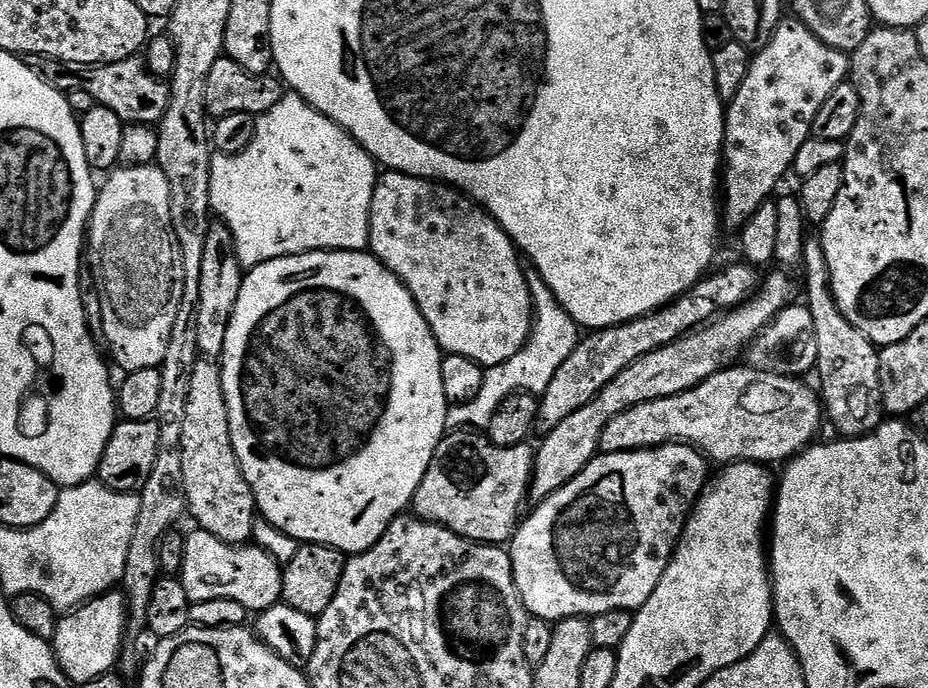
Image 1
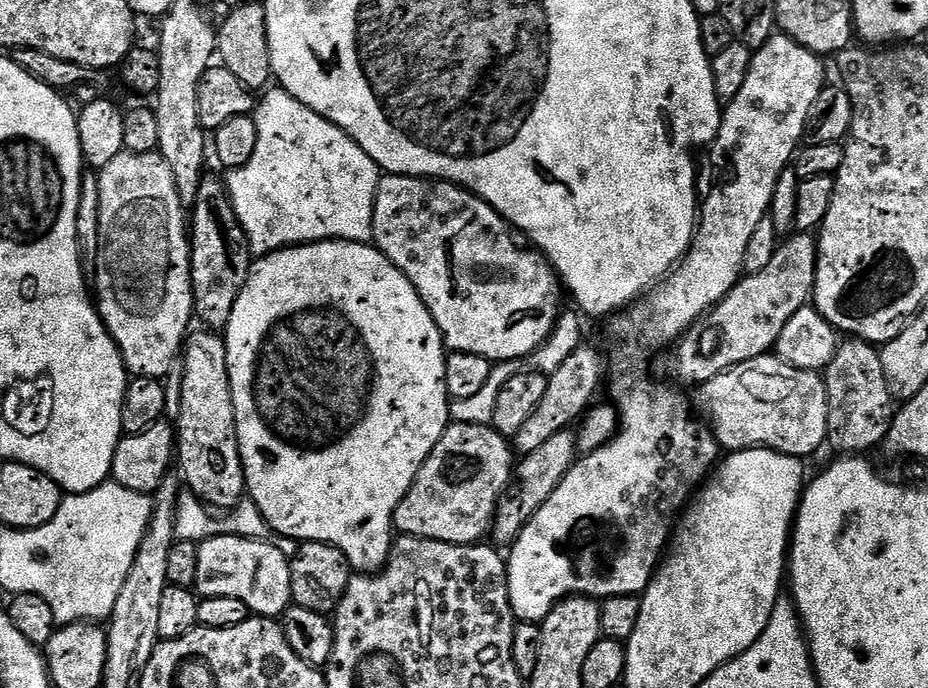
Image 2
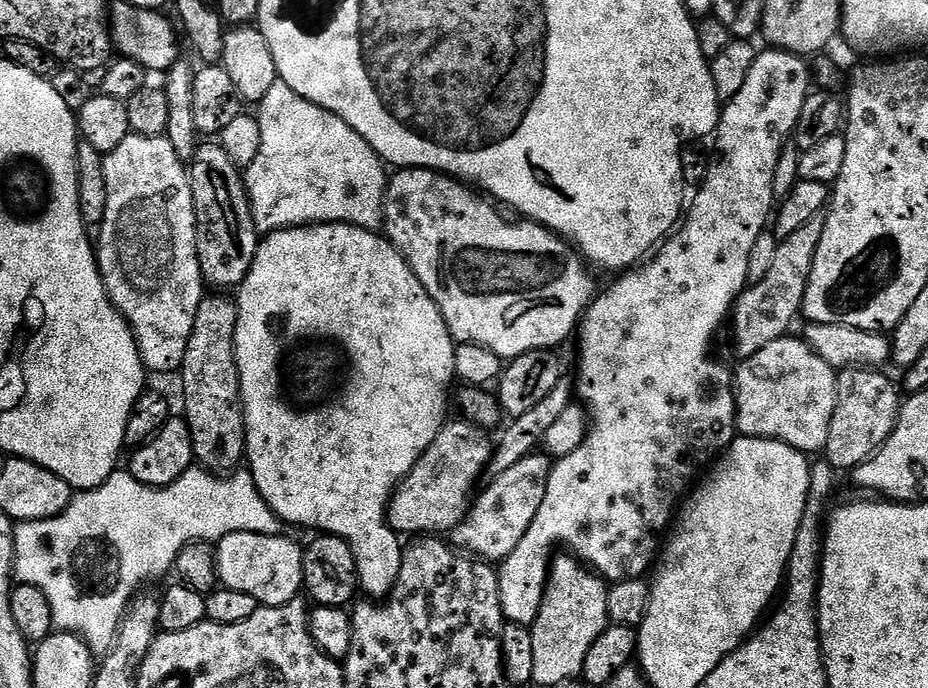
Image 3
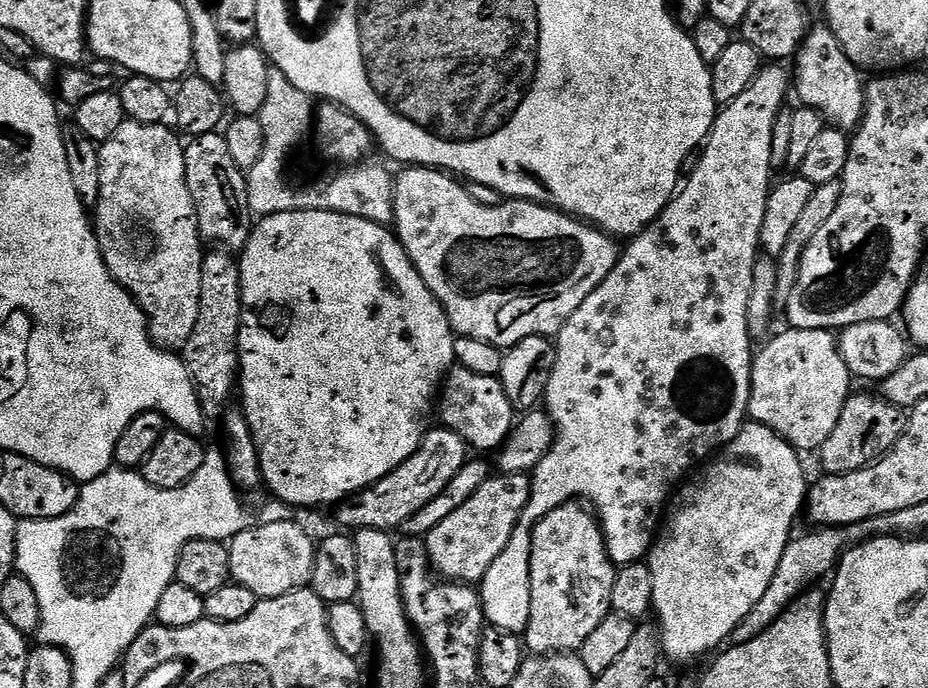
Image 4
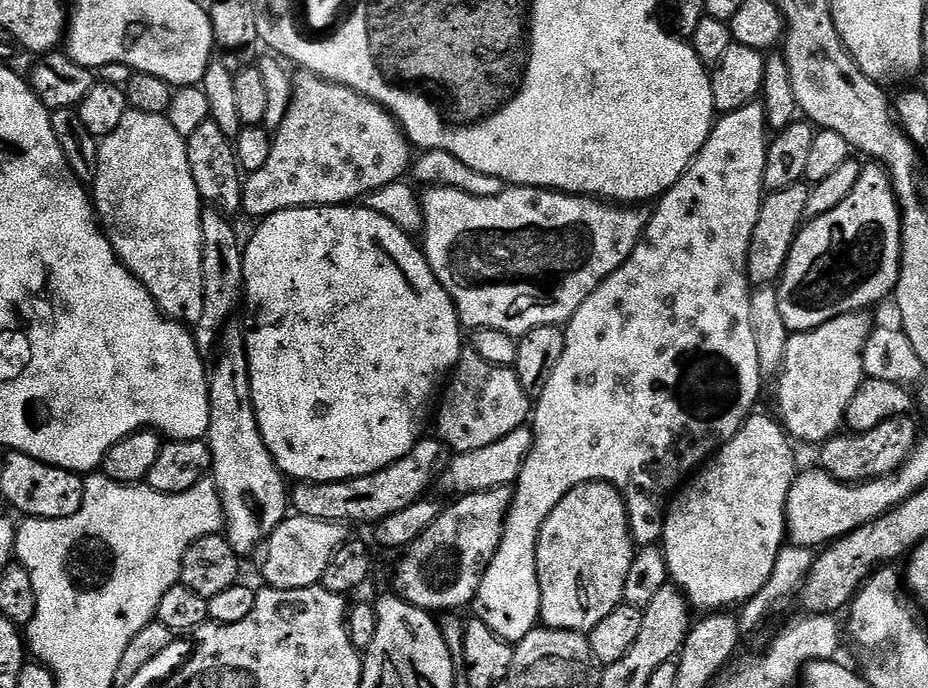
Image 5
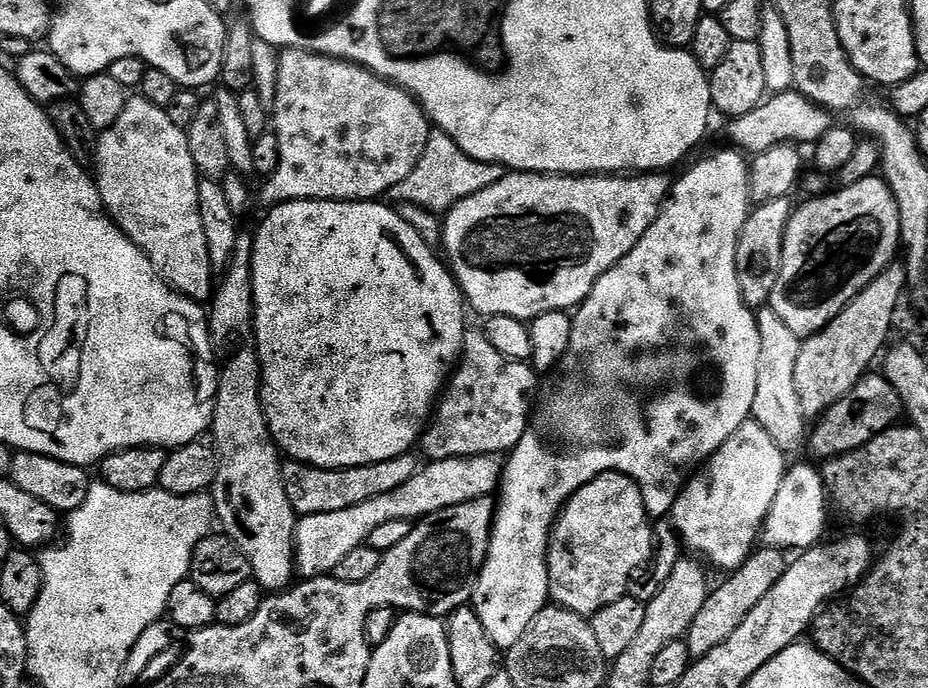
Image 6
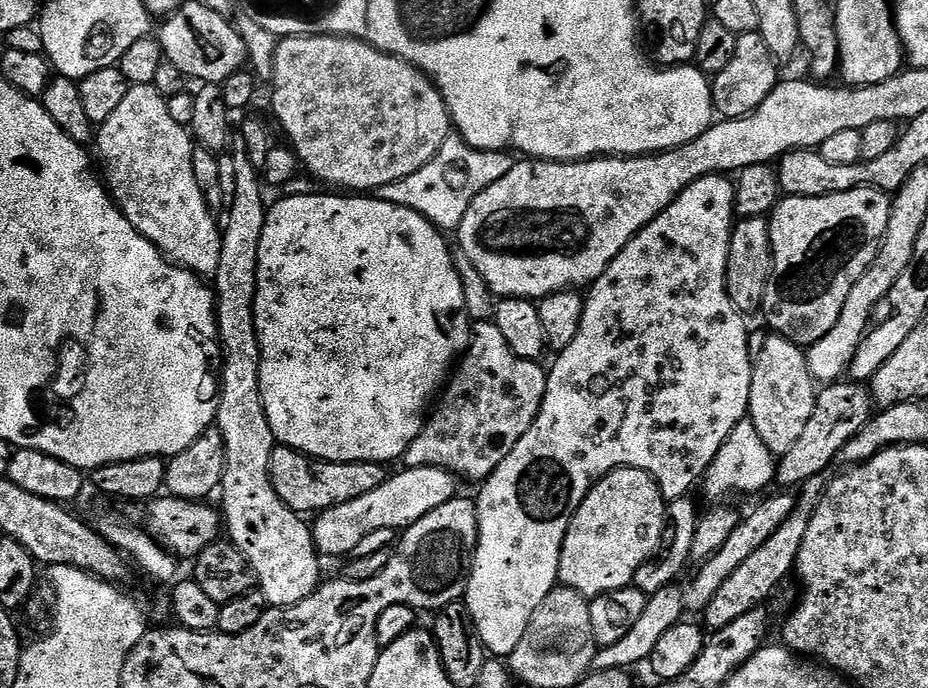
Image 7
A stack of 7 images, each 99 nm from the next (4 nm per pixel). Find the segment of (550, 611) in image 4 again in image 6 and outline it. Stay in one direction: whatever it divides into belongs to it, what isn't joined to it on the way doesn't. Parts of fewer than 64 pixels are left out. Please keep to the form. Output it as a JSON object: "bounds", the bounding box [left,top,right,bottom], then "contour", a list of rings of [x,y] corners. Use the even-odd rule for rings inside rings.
{"bounds":[548,472,654,618],"contour":[[[604,472],[566,501],[548,537],[548,594],[553,605],[591,618],[602,606],[627,596],[630,574],[640,571],[652,559],[654,524],[651,519],[648,521],[650,509],[644,504],[644,494],[625,472]]]}

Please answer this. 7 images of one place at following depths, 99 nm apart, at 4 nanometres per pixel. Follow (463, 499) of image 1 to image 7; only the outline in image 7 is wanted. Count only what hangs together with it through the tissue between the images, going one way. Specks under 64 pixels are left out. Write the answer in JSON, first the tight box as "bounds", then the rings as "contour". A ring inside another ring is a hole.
{"bounds":[270,446,390,514],"contour":[[[278,446],[272,452],[270,462],[270,478],[278,498],[290,506],[290,510],[301,514],[319,514],[327,508],[342,506],[342,502],[350,502],[354,498],[362,498],[362,494],[370,494],[382,482],[386,482],[390,472],[378,462],[330,462],[316,460],[292,448]]]}

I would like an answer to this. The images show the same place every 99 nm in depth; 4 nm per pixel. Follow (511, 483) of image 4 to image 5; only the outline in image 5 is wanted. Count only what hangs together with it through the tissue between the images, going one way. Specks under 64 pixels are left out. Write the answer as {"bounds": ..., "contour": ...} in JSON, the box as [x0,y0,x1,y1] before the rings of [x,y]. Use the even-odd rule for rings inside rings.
{"bounds":[392,487,512,614],"contour":[[[511,487],[495,488],[485,492],[471,492],[468,496],[459,497],[452,505],[445,507],[430,526],[426,526],[426,534],[418,538],[409,548],[403,549],[400,561],[396,564],[396,573],[392,576],[395,595],[400,596],[415,608],[433,614],[452,614],[456,608],[464,608],[476,599],[476,591],[484,577],[484,571],[492,561],[492,555],[498,550],[504,533],[504,523],[512,505]]]}

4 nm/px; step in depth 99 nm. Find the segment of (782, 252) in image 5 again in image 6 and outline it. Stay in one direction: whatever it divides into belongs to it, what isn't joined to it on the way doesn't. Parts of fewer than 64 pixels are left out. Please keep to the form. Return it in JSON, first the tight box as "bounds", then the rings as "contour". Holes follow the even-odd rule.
{"bounds":[736,198,794,310],"contour":[[[778,198],[778,202],[757,204],[751,209],[738,234],[736,247],[736,273],[738,274],[738,290],[744,303],[753,310],[759,310],[768,304],[770,294],[774,290],[774,282],[778,282],[778,270],[782,262],[782,242],[784,227],[794,211],[793,201],[789,198]]]}

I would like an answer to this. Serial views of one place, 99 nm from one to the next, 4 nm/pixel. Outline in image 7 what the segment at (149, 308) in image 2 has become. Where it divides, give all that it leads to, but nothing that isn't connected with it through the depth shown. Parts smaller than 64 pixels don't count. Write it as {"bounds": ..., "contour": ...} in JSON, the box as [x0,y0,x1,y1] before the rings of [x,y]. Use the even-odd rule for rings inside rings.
{"bounds":[94,84,222,278],"contour":[[[151,84],[131,85],[126,94],[126,98],[122,98],[122,103],[116,107],[114,114],[110,114],[110,118],[106,118],[106,122],[99,125],[98,131],[94,136],[94,148],[100,151],[100,160],[104,163],[104,172],[102,171],[103,179],[110,189],[112,199],[116,201],[116,207],[120,209],[120,213],[123,214],[158,251],[163,252],[171,263],[179,264],[181,268],[188,268],[201,278],[212,278],[215,277],[216,271],[218,270],[218,258],[222,258],[222,228],[218,220],[216,224],[215,218],[212,217],[215,216],[213,209],[209,208],[206,198],[198,186],[198,178],[194,178],[194,162],[192,161],[193,147],[194,140],[190,135],[189,129],[185,127],[185,125],[174,122],[174,118],[170,118],[167,99],[156,88],[152,87]]]}

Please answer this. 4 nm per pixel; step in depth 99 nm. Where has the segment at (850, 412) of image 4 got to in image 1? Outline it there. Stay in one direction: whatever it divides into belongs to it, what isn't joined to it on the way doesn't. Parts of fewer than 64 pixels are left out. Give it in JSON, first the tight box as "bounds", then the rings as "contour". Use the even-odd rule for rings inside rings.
{"bounds":[802,238,886,438],"contour":[[[808,238],[804,241],[804,263],[802,265],[802,273],[804,272],[804,284],[802,280],[802,288],[808,291],[808,300],[806,299],[806,307],[814,314],[814,326],[816,337],[818,338],[818,358],[816,359],[815,371],[820,372],[820,388],[819,395],[822,397],[823,407],[826,409],[826,416],[832,419],[832,424],[837,428],[839,435],[844,438],[855,438],[858,436],[868,436],[872,431],[881,424],[885,423],[886,413],[884,411],[884,399],[882,398],[882,390],[880,389],[880,354],[877,345],[873,344],[870,338],[866,338],[866,334],[862,334],[862,330],[858,330],[848,319],[842,314],[842,310],[838,306],[838,302],[832,293],[832,283],[830,282],[830,270],[826,266],[826,254],[822,250],[819,239]]]}

